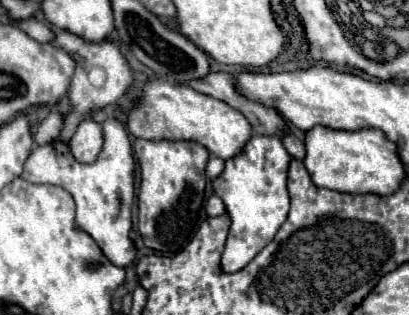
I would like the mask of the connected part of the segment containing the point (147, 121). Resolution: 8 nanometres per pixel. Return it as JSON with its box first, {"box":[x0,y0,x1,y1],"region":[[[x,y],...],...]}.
{"box":[128,80,250,160],"region":[[[148,80],[140,98],[128,112],[128,130],[146,140],[190,140],[206,146],[210,154],[228,160],[236,156],[250,138],[248,120],[222,100],[204,96],[190,86],[170,84],[166,80]]]}

